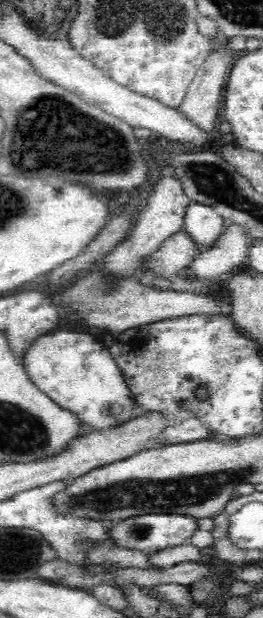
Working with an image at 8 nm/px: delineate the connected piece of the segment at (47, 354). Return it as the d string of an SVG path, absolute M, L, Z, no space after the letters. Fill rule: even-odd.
M52 329L45 334L39 334L35 340L31 340L31 344L18 358L30 381L34 382L39 390L47 394L51 400L59 403L65 410L78 414L84 424L90 424L94 430L100 431L126 423L127 418L131 418L131 414L135 412L133 401L129 399L129 393L127 393L127 385L123 383L115 361L111 358L109 351L94 338L95 335L87 331Z

